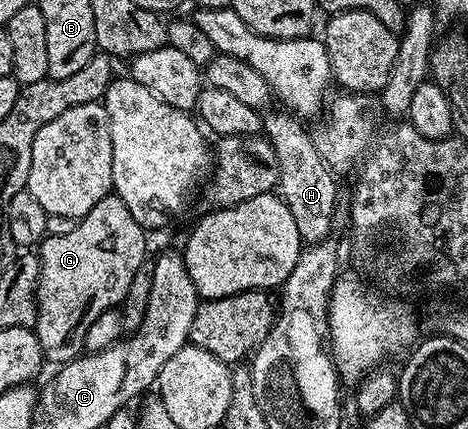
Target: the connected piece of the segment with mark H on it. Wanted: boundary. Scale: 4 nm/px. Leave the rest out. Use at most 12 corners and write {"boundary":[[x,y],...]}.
{"boundary":[[270,110],[263,135],[275,149],[277,187],[302,244],[330,238],[334,172],[312,134]]}

